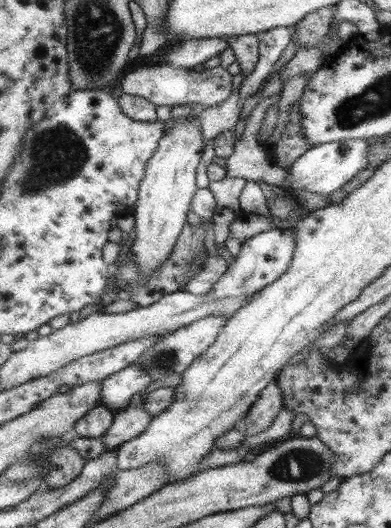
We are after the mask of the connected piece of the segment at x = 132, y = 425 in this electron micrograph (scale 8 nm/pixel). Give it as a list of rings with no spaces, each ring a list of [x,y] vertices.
[[[130,405],[128,408],[116,414],[110,430],[102,437],[107,450],[116,451],[127,441],[139,437],[151,423],[153,415],[147,413],[142,406],[136,408]]]

